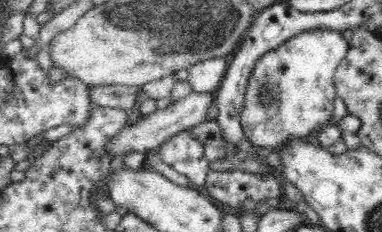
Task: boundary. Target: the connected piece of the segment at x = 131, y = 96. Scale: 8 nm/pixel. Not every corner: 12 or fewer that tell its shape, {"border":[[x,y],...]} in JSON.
{"border":[[97,85],[89,89],[94,106],[130,112],[138,86]]}

